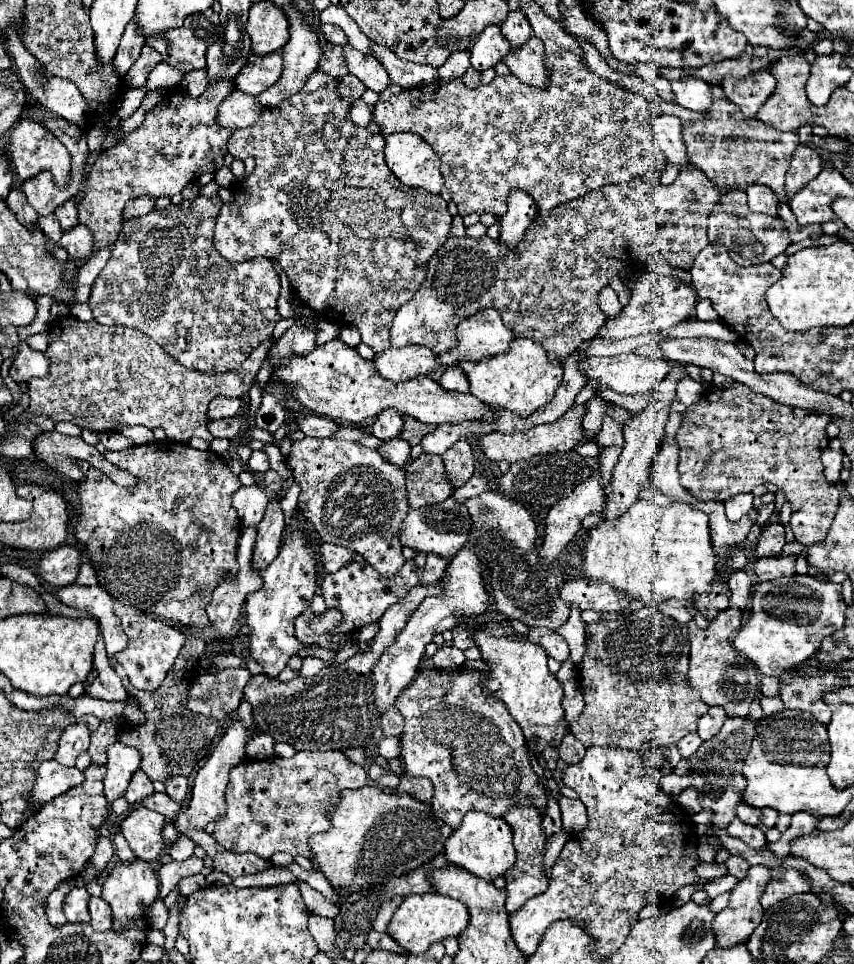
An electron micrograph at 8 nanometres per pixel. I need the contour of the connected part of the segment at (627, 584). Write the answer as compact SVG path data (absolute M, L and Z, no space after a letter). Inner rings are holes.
M638 499L622 517L618 517L616 521L602 521L590 531L584 543L582 577L590 581L604 581L620 595L632 601L642 601L648 607L658 607L668 599L694 603L694 595L708 593L712 579L716 577L716 557L710 543L708 515L704 511L692 509L686 503L672 501L670 507L660 509L652 499Z

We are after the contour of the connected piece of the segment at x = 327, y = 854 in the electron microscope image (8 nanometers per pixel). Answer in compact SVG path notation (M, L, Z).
M366 785L356 791L342 791L342 799L334 811L328 815L332 827L324 833L310 837L310 853L314 865L324 873L330 885L338 891L340 903L344 903L354 891L362 891L366 887L374 887L388 877L398 877L418 869L420 865L434 859L438 853L444 851L446 839L454 833L446 823L442 823L434 813L432 807L426 803L416 801L410 795L386 793L380 787Z

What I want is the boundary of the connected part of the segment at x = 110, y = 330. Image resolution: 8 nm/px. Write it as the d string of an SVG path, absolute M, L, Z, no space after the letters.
M64 317L52 321L48 337L52 341L44 355L50 359L50 371L44 377L28 381L26 393L30 405L20 415L20 421L46 415L58 423L70 421L80 429L96 433L116 431L122 425L164 427L167 440L178 443L188 443L192 437L212 441L206 429L208 403L218 395L242 397L248 393L276 343L274 339L262 341L238 371L210 375L182 367L152 337L138 329L132 331L120 325L108 327L98 321L84 323L74 317Z

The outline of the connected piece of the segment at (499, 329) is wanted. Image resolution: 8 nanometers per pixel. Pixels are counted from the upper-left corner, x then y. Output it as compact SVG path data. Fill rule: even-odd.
M478 311L456 327L458 345L440 355L442 365L456 365L460 361L482 361L484 357L502 355L514 341L514 333L504 327L498 311Z

